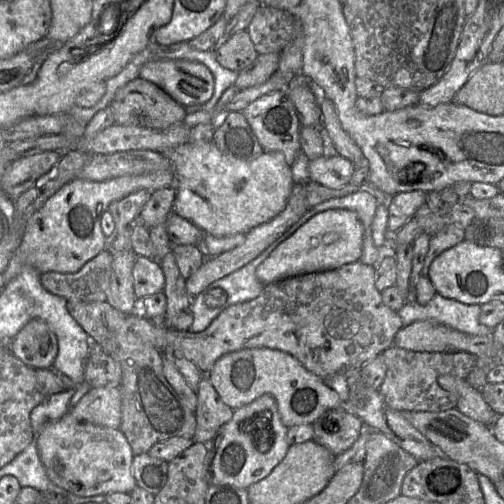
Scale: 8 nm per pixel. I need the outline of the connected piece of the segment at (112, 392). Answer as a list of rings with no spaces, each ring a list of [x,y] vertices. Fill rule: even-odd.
[[[120,387],[91,388],[71,414],[82,422],[119,429],[122,419]]]

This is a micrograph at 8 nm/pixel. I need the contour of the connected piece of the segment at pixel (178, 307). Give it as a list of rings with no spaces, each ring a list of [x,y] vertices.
[[[172,251],[167,253],[159,263],[165,276],[163,293],[167,300],[163,324],[172,328],[173,320],[180,312],[190,307],[193,297],[186,290],[186,279],[181,275]]]

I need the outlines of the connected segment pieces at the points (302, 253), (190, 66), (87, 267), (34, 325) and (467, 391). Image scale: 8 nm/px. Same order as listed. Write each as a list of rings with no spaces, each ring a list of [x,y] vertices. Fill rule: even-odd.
[[[329,209],[311,217],[280,243],[258,266],[257,279],[268,285],[308,273],[330,271],[359,261],[363,248],[363,225],[357,214],[347,209]]]
[[[188,60],[147,62],[141,67],[139,77],[158,85],[184,107],[208,102],[215,87],[209,68]]]
[[[104,250],[89,260],[78,272],[42,273],[41,285],[49,293],[67,301],[106,302],[112,261],[112,255]]]
[[[34,318],[11,340],[10,350],[33,369],[50,369],[58,354],[58,340],[44,320]]]
[[[450,374],[438,377],[440,387],[457,398],[457,409],[469,418],[492,426],[498,415],[485,402],[481,391],[473,388],[466,379]]]

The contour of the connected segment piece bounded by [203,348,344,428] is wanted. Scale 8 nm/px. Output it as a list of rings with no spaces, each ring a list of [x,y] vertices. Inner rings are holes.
[[[251,348],[225,354],[209,373],[203,373],[203,377],[209,377],[221,400],[233,410],[264,394],[272,395],[281,421],[287,428],[313,424],[327,411],[344,408],[339,395],[322,378],[308,371],[295,357],[280,350]]]

